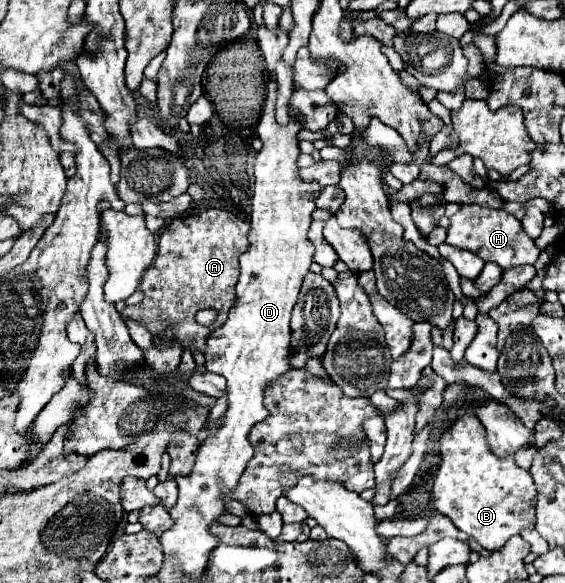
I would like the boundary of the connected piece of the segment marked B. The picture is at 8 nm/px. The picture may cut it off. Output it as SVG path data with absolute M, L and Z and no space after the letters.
M474 414L454 420L440 438L440 468L434 480L434 506L448 516L458 530L474 538L486 550L500 550L506 540L536 524L536 486L526 470L520 470L514 456L498 458L488 450L484 426Z

